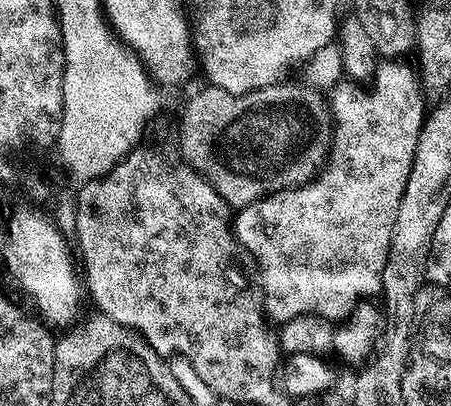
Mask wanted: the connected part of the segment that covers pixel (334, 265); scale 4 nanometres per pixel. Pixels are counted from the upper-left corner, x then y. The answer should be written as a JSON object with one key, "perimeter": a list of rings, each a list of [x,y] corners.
{"perimeter":[[[385,60],[378,65],[377,87],[373,94],[352,80],[342,80],[332,88],[333,153],[317,178],[296,190],[267,194],[236,211],[237,239],[261,269],[259,285],[263,291],[265,313],[274,323],[284,324],[300,314],[344,320],[358,302],[381,293],[383,268],[391,248],[392,225],[399,214],[399,204],[407,187],[416,145],[427,115],[418,75],[414,69],[412,72],[409,67],[401,65],[405,64],[395,60]]]}

